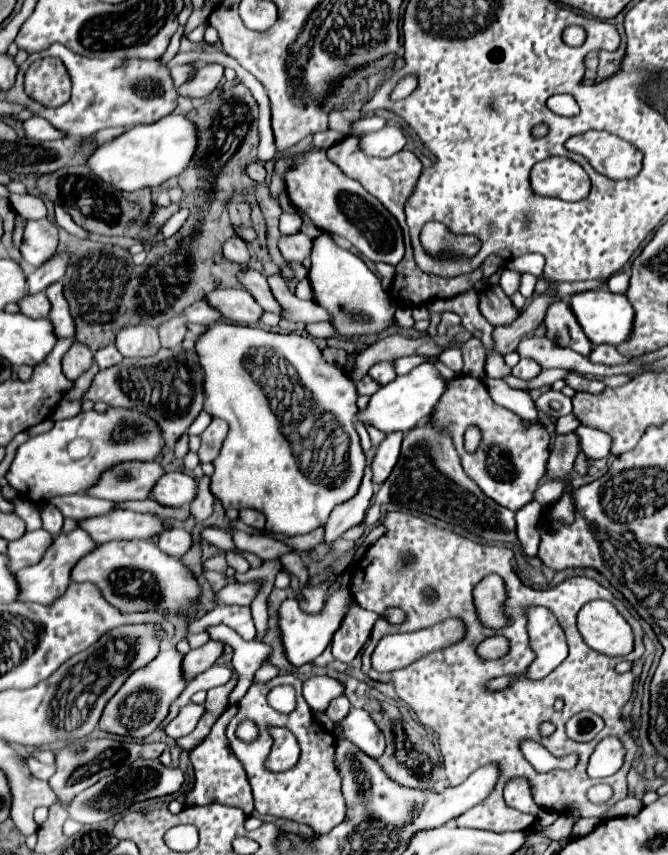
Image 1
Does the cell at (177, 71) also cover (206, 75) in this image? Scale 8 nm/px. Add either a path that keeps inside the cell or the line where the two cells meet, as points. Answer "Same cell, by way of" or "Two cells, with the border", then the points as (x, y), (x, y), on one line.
Two cells, with the border (181, 86), (185, 82), (188, 82), (188, 79), (192, 78), (193, 74), (197, 69), (197, 66)

